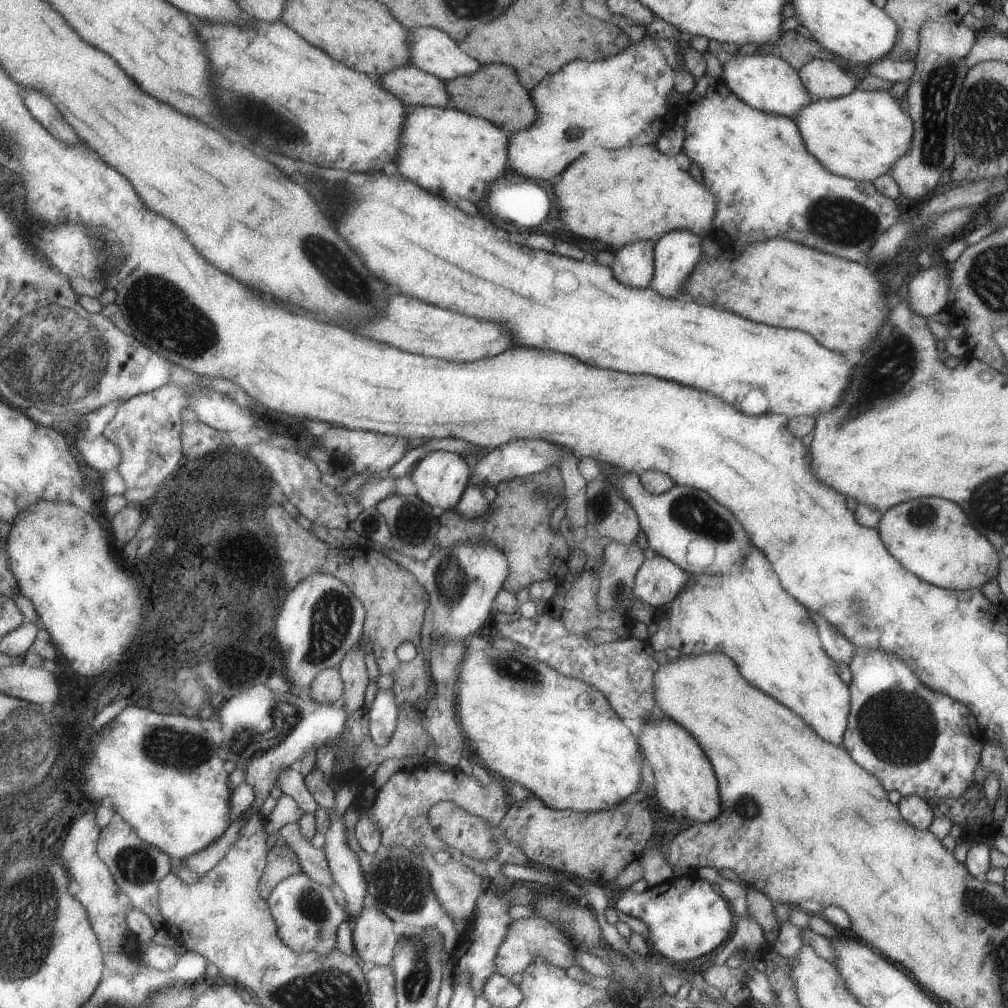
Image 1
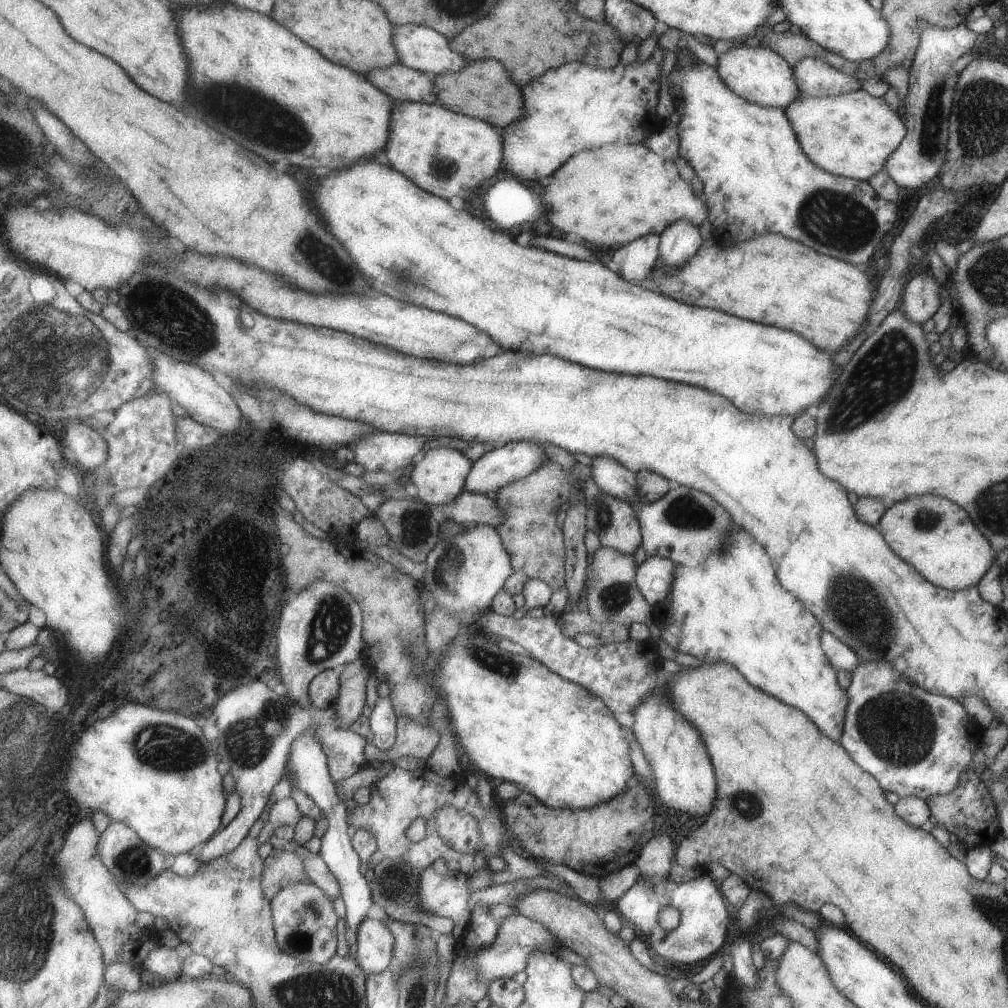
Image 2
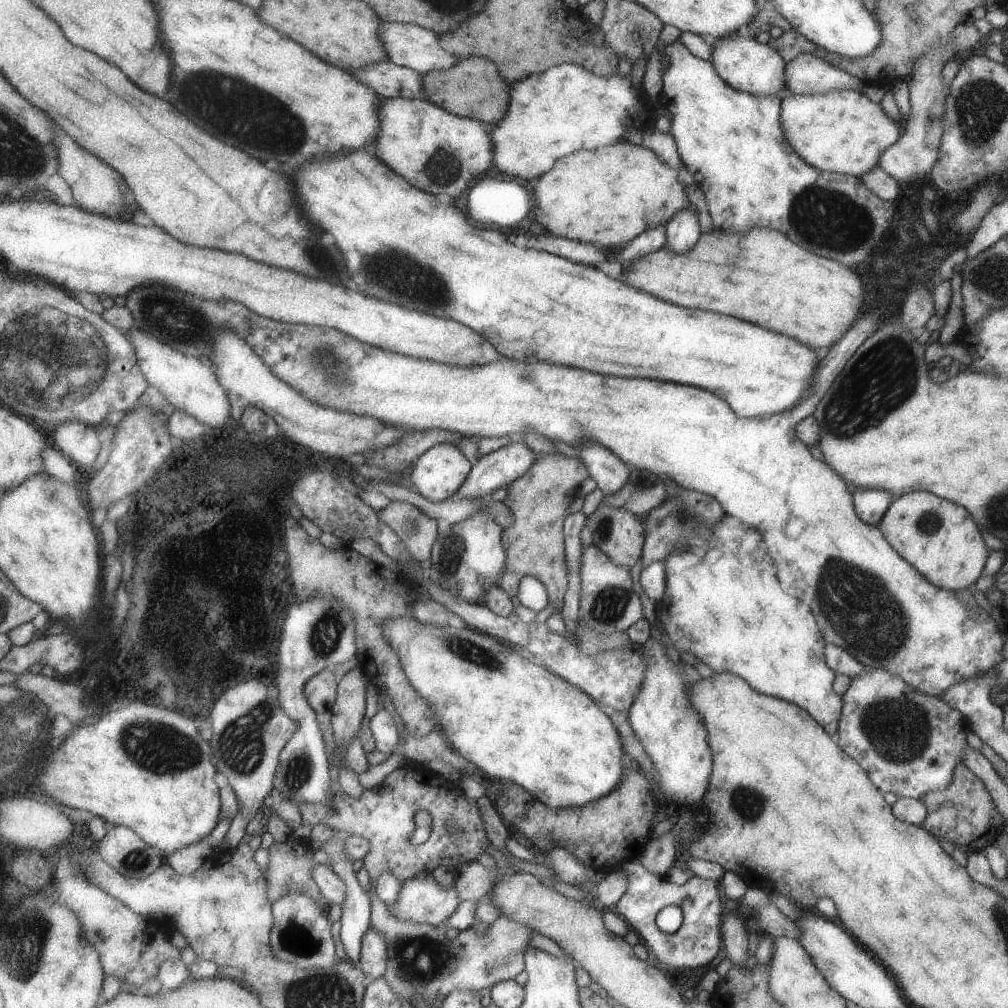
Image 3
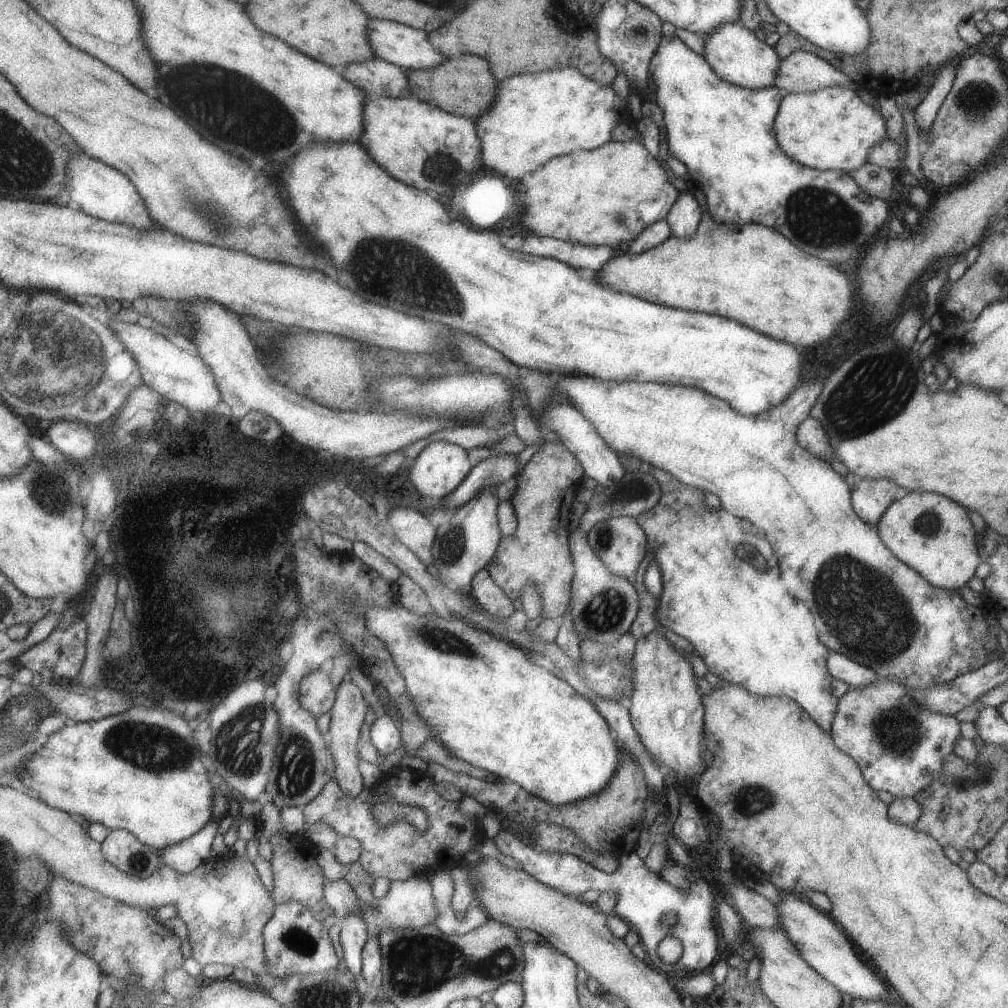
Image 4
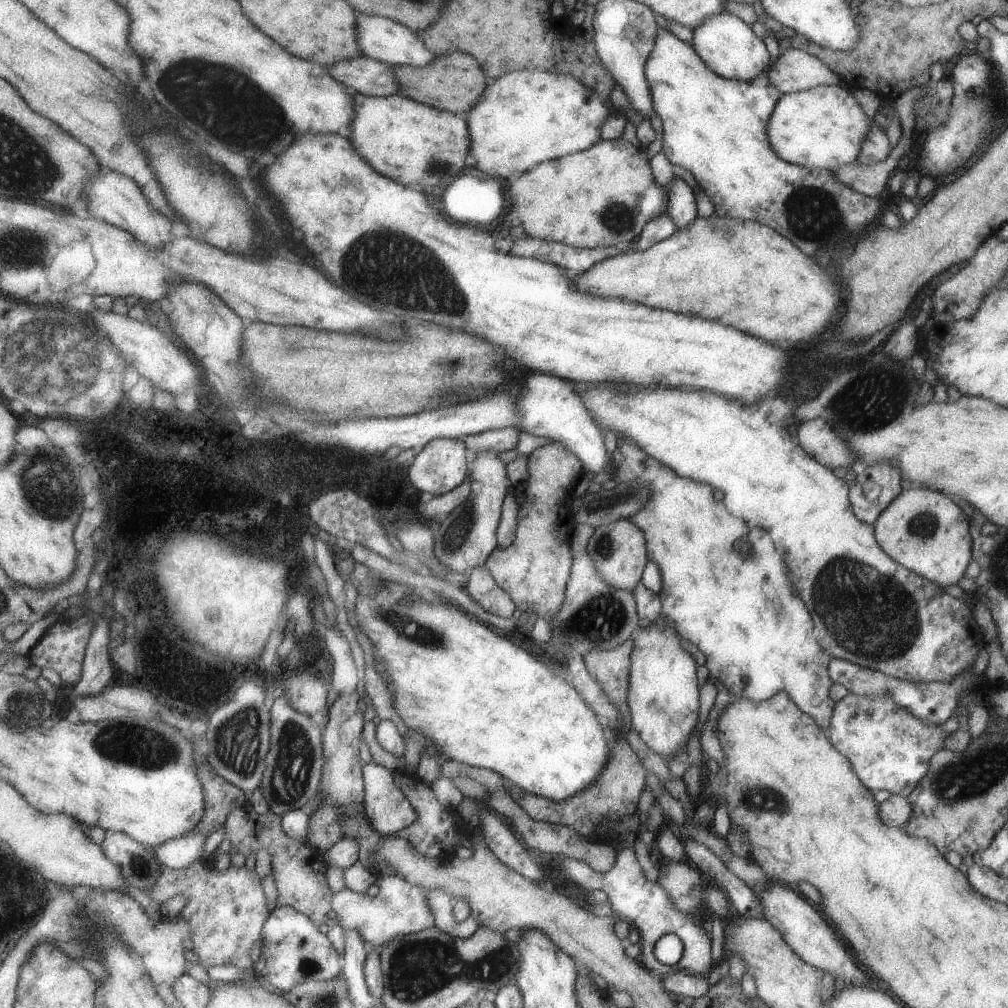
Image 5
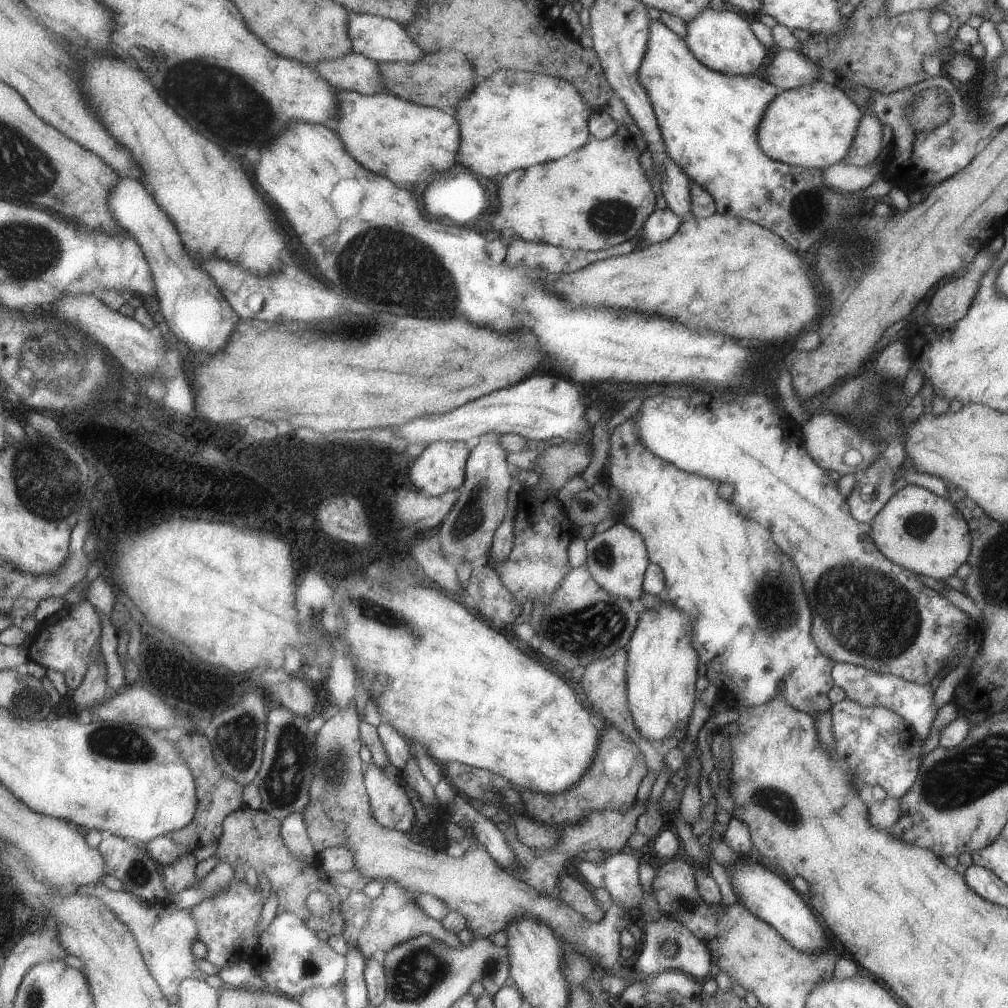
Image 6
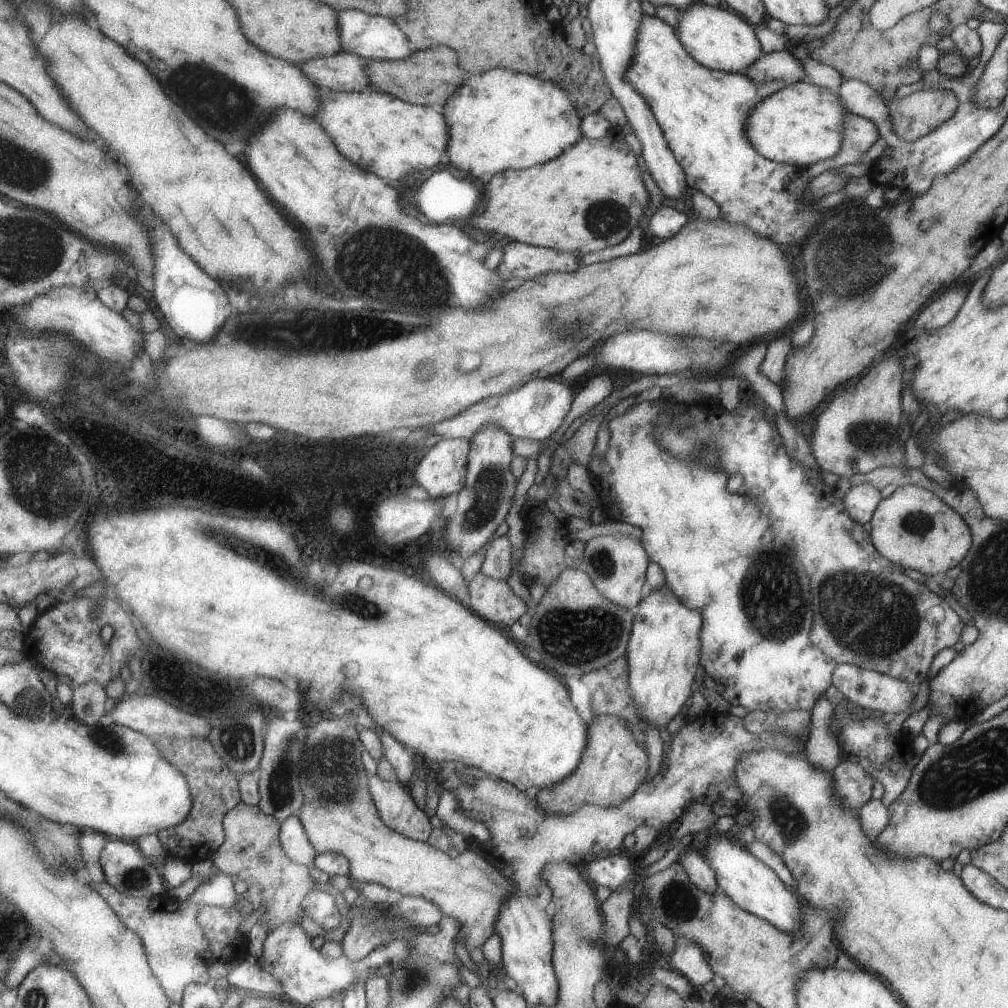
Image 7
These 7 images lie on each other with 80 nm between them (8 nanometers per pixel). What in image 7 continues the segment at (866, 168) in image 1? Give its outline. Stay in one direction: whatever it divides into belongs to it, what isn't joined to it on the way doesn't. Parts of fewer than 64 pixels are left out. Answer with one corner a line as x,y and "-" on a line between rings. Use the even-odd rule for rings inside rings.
806,80
797,81
785,84
748,110
744,135
753,150
763,158
804,169
806,165
833,156
839,150
845,113
849,112
837,94

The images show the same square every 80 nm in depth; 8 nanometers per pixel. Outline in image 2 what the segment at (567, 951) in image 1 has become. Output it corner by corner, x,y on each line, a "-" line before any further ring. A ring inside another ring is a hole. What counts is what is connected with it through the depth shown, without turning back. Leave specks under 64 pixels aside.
513,913
507,918
500,919
500,929
492,947
483,949
478,957
467,954
464,957
454,956
449,976
455,960
461,960
461,962
474,963
485,982
492,983
500,978
513,978
515,974
526,970
529,954
536,950
554,953
557,944
562,945
558,938
542,924
536,923
521,914

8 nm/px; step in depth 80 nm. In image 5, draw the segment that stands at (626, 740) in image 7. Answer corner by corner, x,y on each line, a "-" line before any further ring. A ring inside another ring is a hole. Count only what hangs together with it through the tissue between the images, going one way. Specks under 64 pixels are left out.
614,734
612,741
614,743
608,750
606,765
596,778
596,781
586,786
586,789
579,791
575,796
567,800
556,801
527,792
519,785
513,785
510,793
513,795
515,802
518,802
527,811
527,814
530,814
531,818
536,821
570,826
583,838
608,844
606,835
599,835
596,832
598,826
605,819
614,821
615,819
629,816
637,810
637,799
646,786
646,774
648,773
641,759
625,739
621,738
619,734

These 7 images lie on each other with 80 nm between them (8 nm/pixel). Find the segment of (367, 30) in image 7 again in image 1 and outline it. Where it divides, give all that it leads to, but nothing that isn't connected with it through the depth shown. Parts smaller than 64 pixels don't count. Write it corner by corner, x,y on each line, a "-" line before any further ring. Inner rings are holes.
411,27
408,31
412,64
421,70
448,81
482,69
483,64
464,51
446,31
437,27

